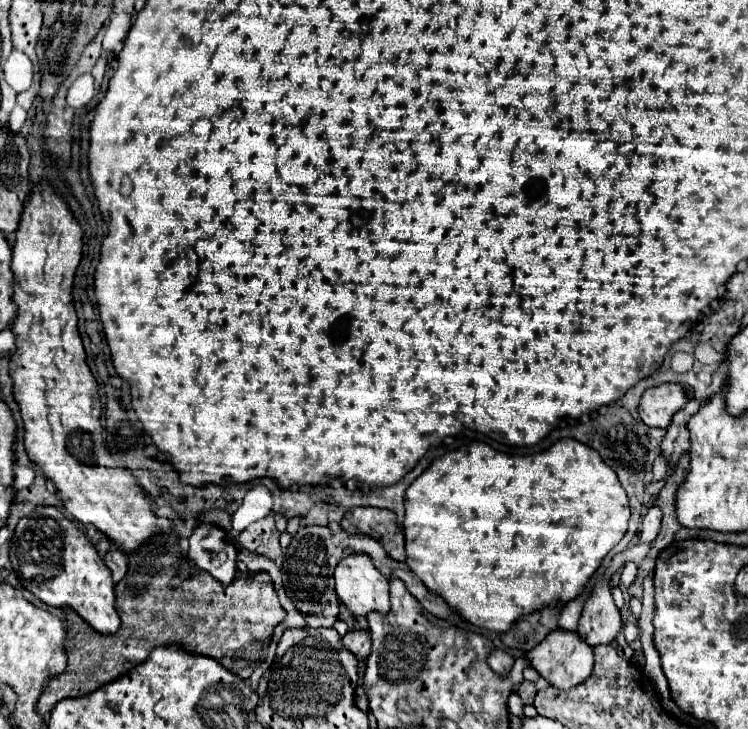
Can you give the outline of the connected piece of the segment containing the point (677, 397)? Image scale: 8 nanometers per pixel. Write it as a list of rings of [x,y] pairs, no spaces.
[[[660,384],[648,388],[638,404],[642,422],[650,428],[668,428],[672,416],[688,402],[680,384]]]

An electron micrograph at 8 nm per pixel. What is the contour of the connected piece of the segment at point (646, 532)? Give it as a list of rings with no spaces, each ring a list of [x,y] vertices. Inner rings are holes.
[[[652,506],[644,520],[642,520],[642,532],[640,532],[640,542],[652,542],[660,530],[660,520],[662,520],[662,510],[658,506]]]

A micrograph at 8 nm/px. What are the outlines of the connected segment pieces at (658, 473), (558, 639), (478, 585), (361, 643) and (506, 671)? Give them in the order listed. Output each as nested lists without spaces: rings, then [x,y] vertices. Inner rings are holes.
[[[658,456],[659,458],[657,458],[654,461],[653,464],[653,479],[652,482],[657,482],[660,481],[661,479],[663,479],[666,475],[667,475],[667,471],[669,471],[669,464],[668,464],[668,460],[664,459],[664,458],[660,458],[662,456]]]
[[[554,630],[532,652],[528,652],[528,660],[530,660],[530,666],[552,686],[570,690],[572,686],[582,684],[590,676],[592,664],[594,664],[594,654],[592,654],[592,648],[588,644],[584,644],[584,640],[580,640],[580,636],[576,636],[576,632]]]
[[[564,438],[554,443],[550,448],[532,455],[509,455],[500,454],[492,450],[488,444],[482,442],[472,442],[468,448],[458,448],[454,452],[447,452],[440,458],[435,458],[428,470],[424,470],[406,490],[404,496],[404,506],[406,506],[406,516],[404,516],[404,540],[406,540],[406,564],[412,568],[412,572],[424,582],[424,586],[446,600],[446,604],[466,622],[486,628],[490,632],[506,632],[520,620],[522,616],[528,616],[532,612],[538,612],[540,608],[546,606],[558,606],[558,604],[568,604],[570,600],[578,598],[592,578],[592,574],[598,570],[602,564],[604,556],[622,540],[622,536],[628,530],[628,520],[630,520],[630,506],[626,492],[622,484],[616,480],[616,474],[612,468],[608,468],[596,450],[584,448],[578,440]]]
[[[352,630],[346,636],[342,636],[342,644],[344,648],[348,648],[358,660],[366,660],[368,652],[372,648],[370,644],[370,636],[364,630]]]
[[[494,650],[494,652],[488,656],[488,664],[490,664],[490,668],[492,668],[498,676],[506,678],[506,676],[510,676],[510,670],[512,670],[512,666],[514,666],[514,658],[512,658],[510,654],[506,654],[504,650]]]

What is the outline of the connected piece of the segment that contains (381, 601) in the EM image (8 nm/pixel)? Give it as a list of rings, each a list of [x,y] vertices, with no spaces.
[[[352,554],[344,558],[334,572],[336,594],[354,616],[368,612],[390,612],[388,580],[374,568],[370,556]]]

